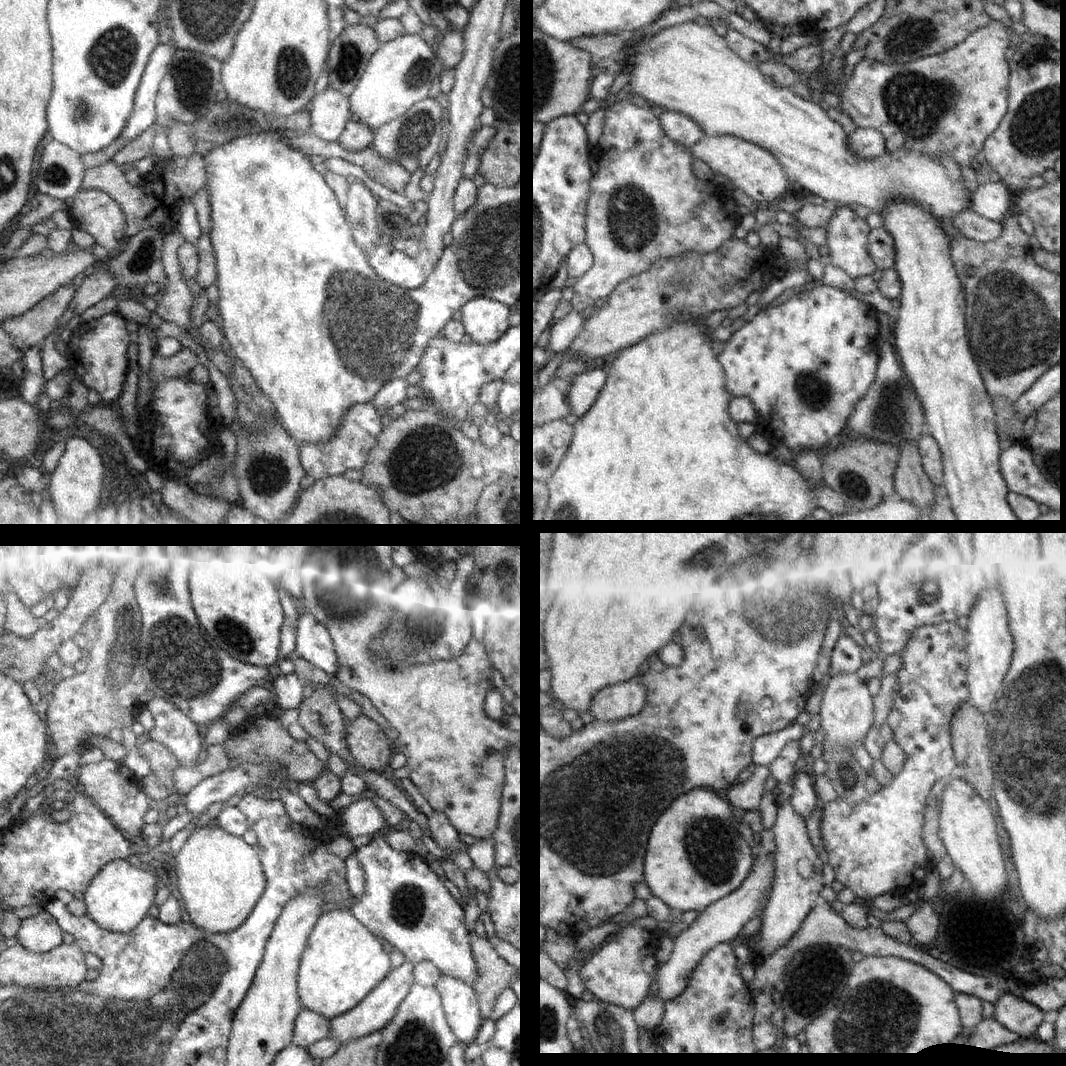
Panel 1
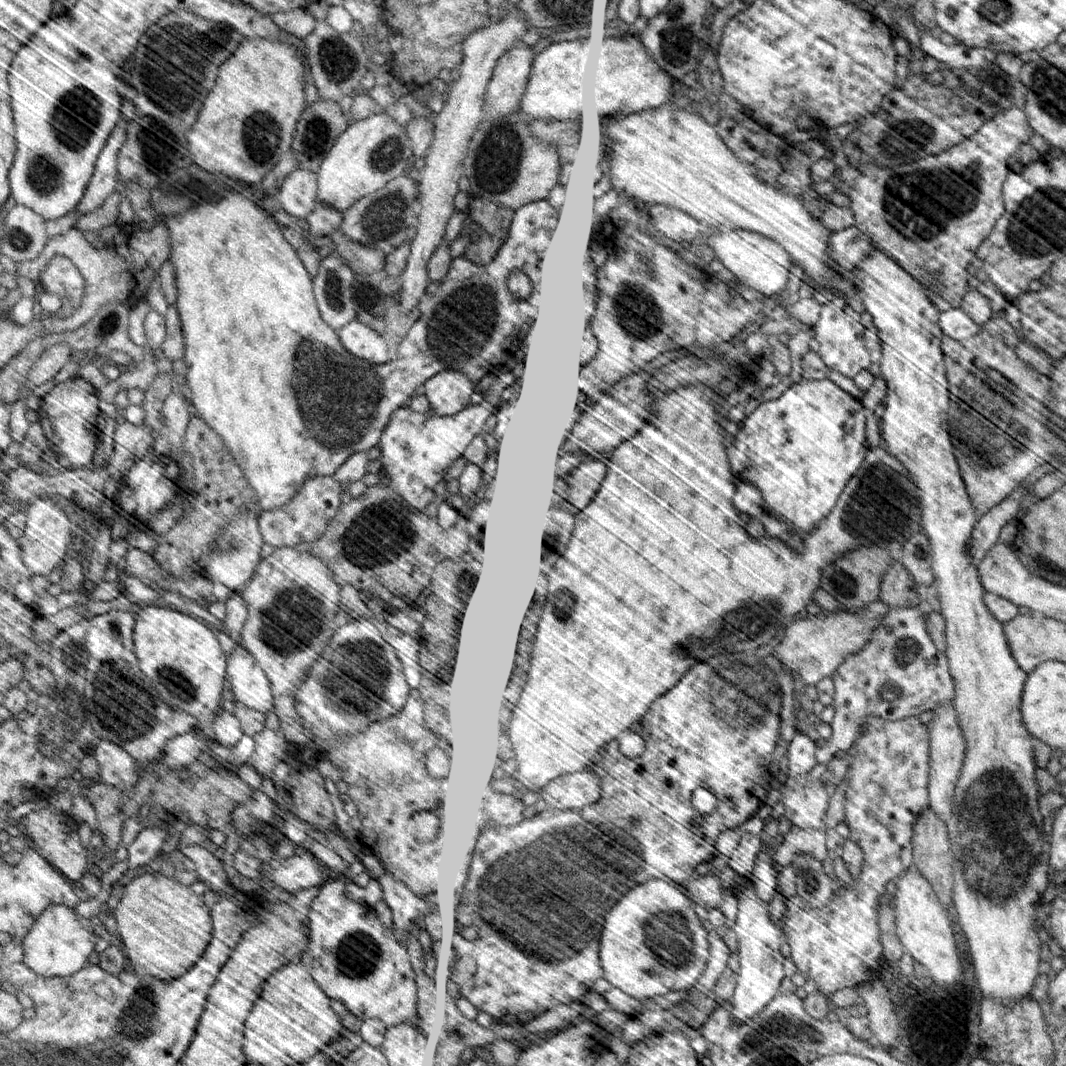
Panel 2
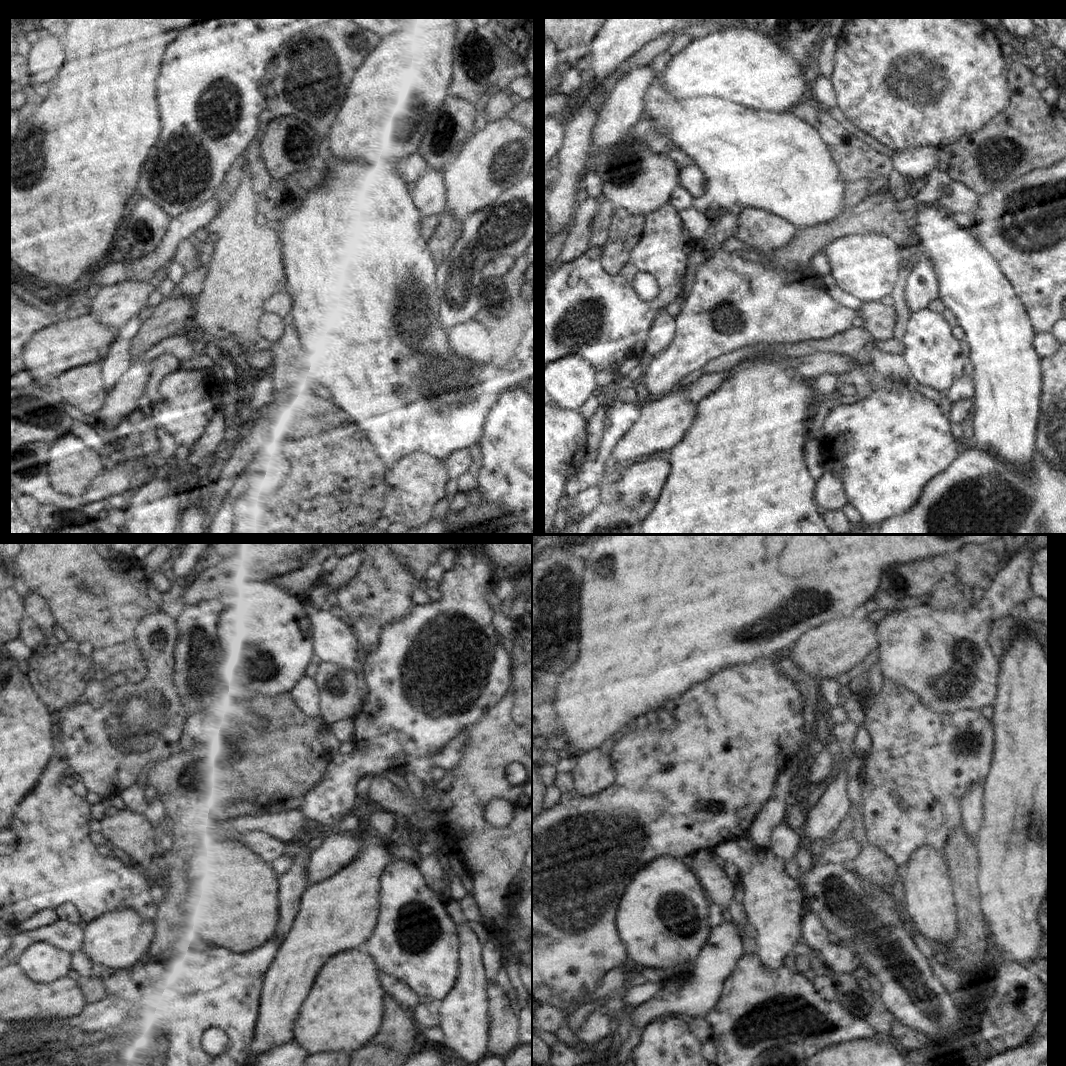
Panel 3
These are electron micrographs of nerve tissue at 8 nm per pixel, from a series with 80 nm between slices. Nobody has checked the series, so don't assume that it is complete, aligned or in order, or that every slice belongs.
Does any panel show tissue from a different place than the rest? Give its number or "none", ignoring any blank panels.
none

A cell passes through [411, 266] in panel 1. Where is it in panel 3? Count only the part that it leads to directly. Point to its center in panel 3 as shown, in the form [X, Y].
[472, 341]

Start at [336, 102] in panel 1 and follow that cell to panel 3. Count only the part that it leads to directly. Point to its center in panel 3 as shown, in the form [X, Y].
[430, 194]

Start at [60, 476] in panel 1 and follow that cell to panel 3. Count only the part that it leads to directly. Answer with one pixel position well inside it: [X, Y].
[151, 518]

